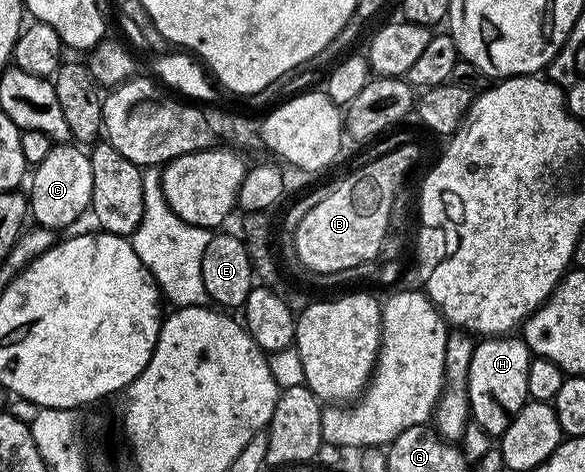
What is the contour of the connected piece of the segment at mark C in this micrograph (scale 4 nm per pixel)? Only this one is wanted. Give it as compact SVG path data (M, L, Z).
M64 141L54 145L30 175L30 215L41 227L57 229L79 221L91 208L94 193L94 176L90 174L89 152Z

